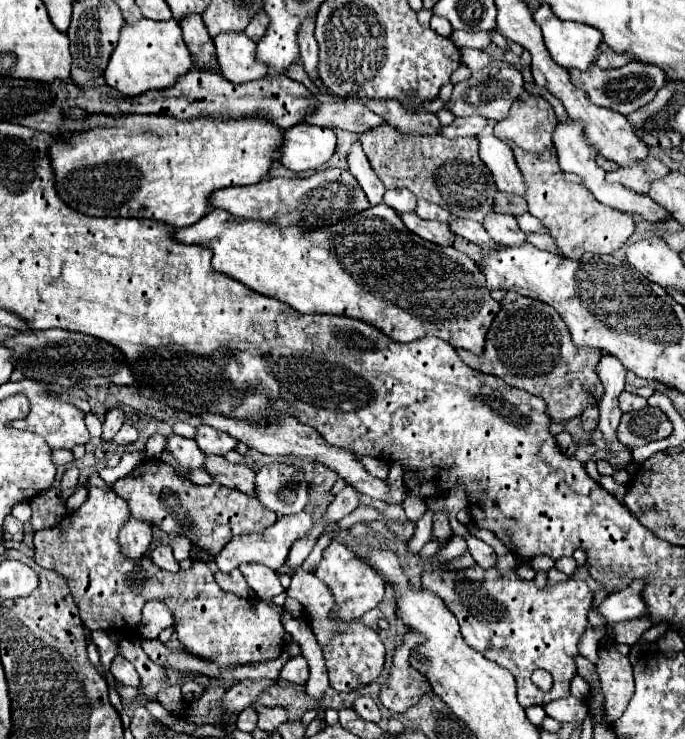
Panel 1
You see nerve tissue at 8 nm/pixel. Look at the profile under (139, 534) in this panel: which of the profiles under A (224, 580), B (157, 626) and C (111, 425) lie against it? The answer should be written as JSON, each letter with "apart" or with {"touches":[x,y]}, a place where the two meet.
{"A":"apart","B":"apart","C":"apart"}

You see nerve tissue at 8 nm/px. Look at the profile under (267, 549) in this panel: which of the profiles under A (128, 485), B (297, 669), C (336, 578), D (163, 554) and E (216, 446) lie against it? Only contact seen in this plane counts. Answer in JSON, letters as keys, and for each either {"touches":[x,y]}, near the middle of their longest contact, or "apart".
{"A":{"touches":[245,534]},"B":"apart","C":"apart","D":"apart","E":"apart"}

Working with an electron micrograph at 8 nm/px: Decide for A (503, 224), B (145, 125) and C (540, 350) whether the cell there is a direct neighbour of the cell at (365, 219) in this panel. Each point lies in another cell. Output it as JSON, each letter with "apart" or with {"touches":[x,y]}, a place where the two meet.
{"A":"apart","B":{"touches":[193,223]},"C":{"touches":[485,335]}}

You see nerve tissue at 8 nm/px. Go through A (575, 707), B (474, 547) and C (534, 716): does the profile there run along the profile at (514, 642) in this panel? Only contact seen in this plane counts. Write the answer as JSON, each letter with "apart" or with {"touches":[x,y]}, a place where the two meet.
{"A":{"touches":[556,699]},"B":{"touches":[484,567]},"C":{"touches":[535,705]}}

